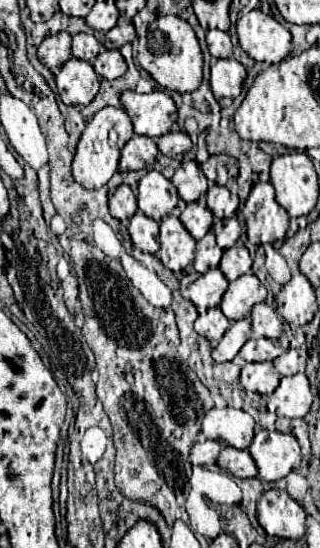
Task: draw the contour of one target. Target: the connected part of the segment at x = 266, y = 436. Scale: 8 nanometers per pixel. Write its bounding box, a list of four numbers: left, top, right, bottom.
[249,430,301,482]

